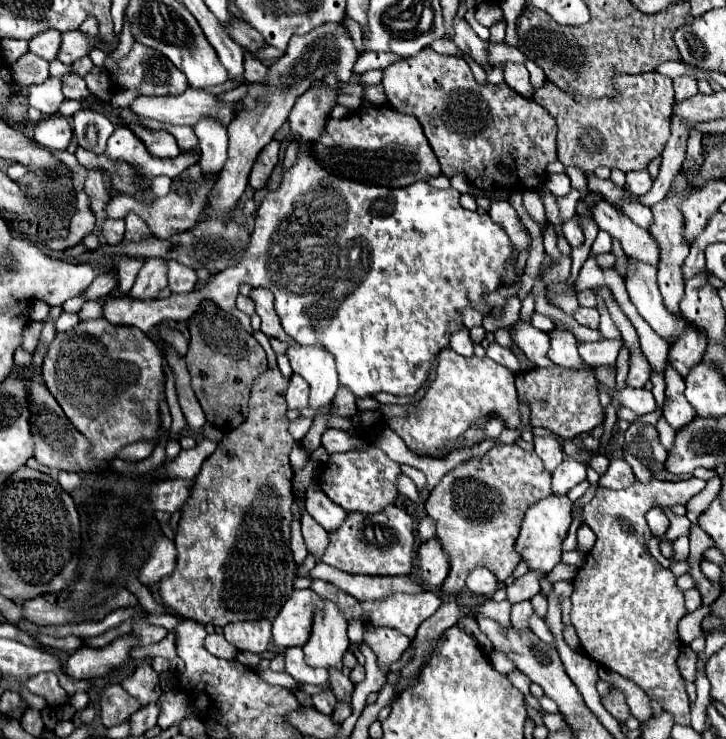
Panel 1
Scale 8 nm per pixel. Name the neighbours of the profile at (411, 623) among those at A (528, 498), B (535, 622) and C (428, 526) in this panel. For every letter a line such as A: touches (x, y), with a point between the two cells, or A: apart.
A: touches (429, 615)
B: apart
C: apart

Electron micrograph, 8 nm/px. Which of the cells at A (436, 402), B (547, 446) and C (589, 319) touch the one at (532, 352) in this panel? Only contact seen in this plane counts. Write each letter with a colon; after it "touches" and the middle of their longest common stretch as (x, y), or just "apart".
A: apart
B: apart
C: apart

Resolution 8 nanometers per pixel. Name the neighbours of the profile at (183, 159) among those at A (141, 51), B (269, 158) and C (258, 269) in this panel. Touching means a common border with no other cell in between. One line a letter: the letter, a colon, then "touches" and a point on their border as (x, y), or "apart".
A: apart
B: apart
C: apart

